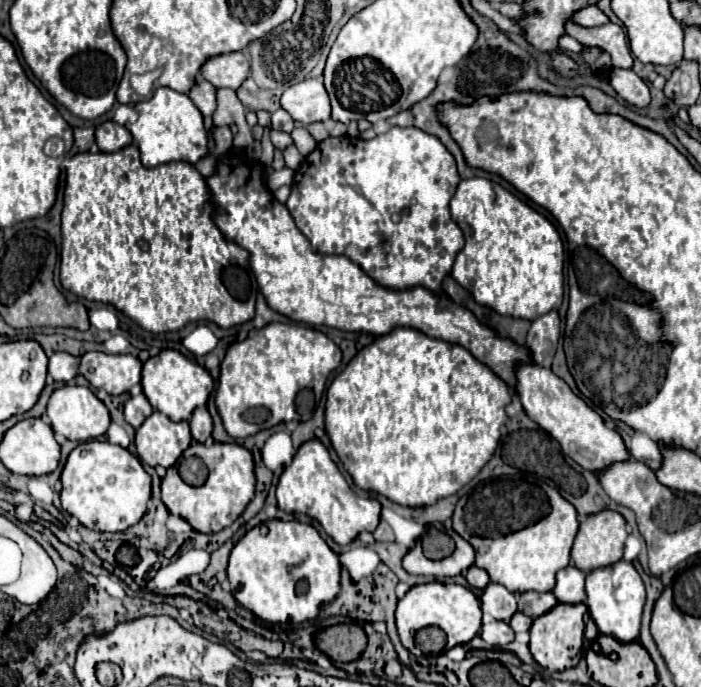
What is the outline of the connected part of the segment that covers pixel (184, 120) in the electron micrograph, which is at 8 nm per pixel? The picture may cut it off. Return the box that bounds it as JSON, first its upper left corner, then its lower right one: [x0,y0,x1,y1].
[126,86,208,168]

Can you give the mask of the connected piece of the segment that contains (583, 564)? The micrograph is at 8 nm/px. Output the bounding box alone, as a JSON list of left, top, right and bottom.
[572,512,626,574]

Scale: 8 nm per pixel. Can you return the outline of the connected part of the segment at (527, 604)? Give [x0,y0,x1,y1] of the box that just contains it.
[518,592,558,618]

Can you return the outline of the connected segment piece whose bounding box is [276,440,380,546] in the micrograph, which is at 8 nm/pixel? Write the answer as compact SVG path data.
M308 440L298 448L294 460L280 476L276 496L282 512L300 512L318 520L324 532L342 546L350 544L362 530L374 532L380 522L380 502L354 494L320 440Z

